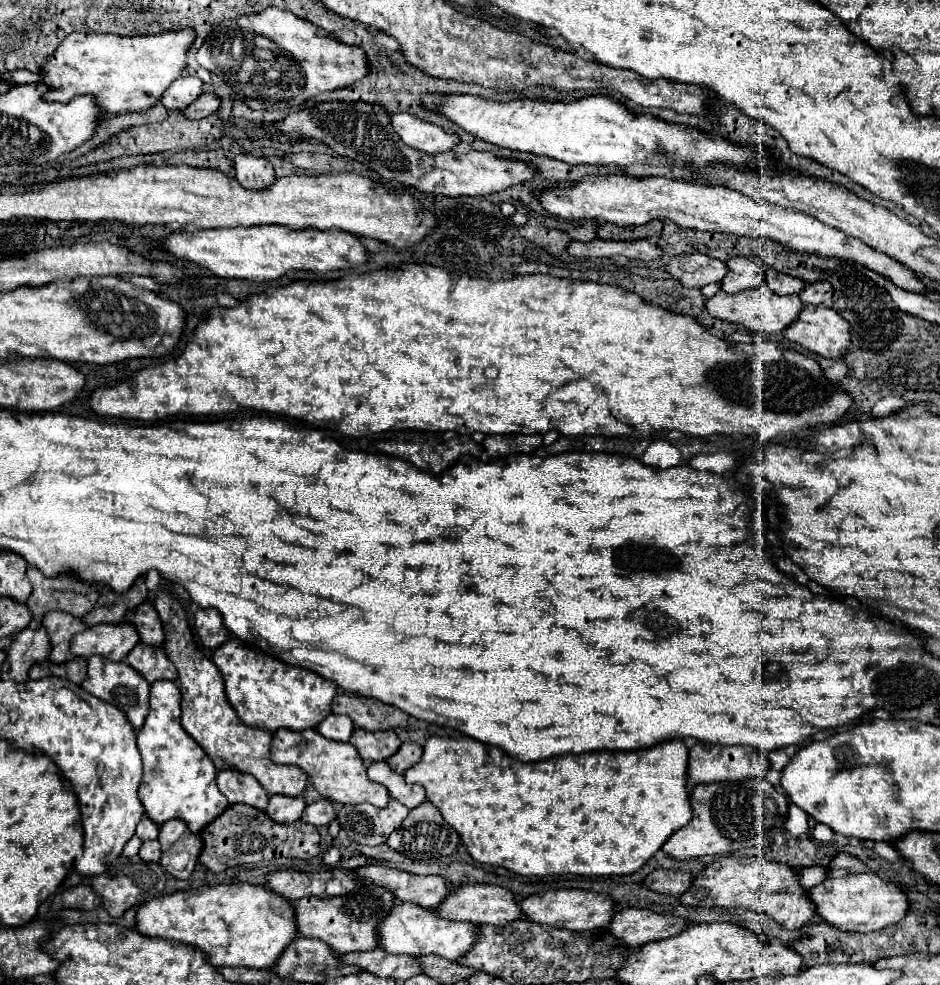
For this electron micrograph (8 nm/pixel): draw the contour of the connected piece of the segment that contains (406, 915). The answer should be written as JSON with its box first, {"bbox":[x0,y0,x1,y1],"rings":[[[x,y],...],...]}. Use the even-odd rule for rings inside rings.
{"bbox":[378,903,478,961],"rings":[[[400,903],[384,923],[380,923],[378,937],[380,937],[380,947],[388,953],[406,953],[406,955],[440,955],[444,959],[456,961],[458,957],[464,957],[476,945],[478,941],[478,925],[468,923],[468,921],[448,921],[438,917],[436,911],[424,909],[414,903]]]}

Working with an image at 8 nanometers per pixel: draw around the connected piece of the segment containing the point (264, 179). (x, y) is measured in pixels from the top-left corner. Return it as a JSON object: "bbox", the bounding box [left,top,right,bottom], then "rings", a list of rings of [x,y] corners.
{"bbox":[234,153,274,189],"rings":[[[240,153],[234,157],[234,173],[246,189],[264,189],[274,181],[274,167],[266,157]]]}

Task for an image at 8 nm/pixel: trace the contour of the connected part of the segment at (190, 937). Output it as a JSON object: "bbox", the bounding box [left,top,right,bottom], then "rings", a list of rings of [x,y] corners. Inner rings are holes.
{"bbox":[136,883,298,969],"rings":[[[222,883],[176,891],[148,901],[138,909],[136,929],[148,937],[160,937],[200,947],[216,967],[270,969],[286,945],[298,937],[292,903],[262,885]]]}

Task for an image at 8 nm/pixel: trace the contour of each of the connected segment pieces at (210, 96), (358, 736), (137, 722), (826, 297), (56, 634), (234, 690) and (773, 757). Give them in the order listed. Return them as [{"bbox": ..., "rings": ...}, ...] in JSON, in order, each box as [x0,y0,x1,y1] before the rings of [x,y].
[{"bbox":[184,93,218,119],"rings":[[[202,93],[194,103],[190,103],[184,111],[184,117],[188,119],[202,119],[202,117],[208,117],[212,115],[216,109],[218,109],[218,95],[214,93]]]},{"bbox":[350,729,402,763],"rings":[[[354,729],[352,737],[350,737],[350,743],[358,749],[360,757],[368,763],[370,761],[386,761],[402,745],[402,741],[398,739],[398,735],[392,729],[384,731]]]},{"bbox":[82,655,150,731],"rings":[[[100,655],[90,657],[88,659],[88,675],[86,675],[84,683],[82,683],[82,689],[92,693],[94,697],[118,707],[126,715],[126,719],[130,721],[134,731],[138,731],[144,725],[144,719],[148,715],[148,691],[150,691],[150,685],[126,661],[114,663],[114,661],[108,661],[108,659],[100,657]]]},{"bbox":[800,281,832,305],"rings":[[[818,281],[818,283],[810,283],[800,291],[800,301],[808,303],[808,305],[832,305],[832,285],[828,281]]]},{"bbox":[42,611,86,665],"rings":[[[50,611],[44,615],[44,621],[42,625],[46,627],[48,631],[48,637],[50,637],[50,643],[52,643],[52,653],[50,653],[50,661],[56,663],[56,665],[62,665],[68,661],[68,651],[70,651],[70,639],[84,631],[86,625],[64,613],[64,611]]]},{"bbox":[212,639,336,733],"rings":[[[230,639],[220,645],[220,649],[214,651],[212,661],[224,677],[228,703],[250,727],[260,727],[272,733],[280,727],[304,731],[318,727],[320,721],[332,713],[336,683],[312,673],[310,669],[286,665],[268,653],[262,655],[258,649],[252,649],[238,639]]]},{"bbox":[768,749,788,771],"rings":[[[782,749],[772,751],[768,759],[770,759],[770,767],[772,767],[772,769],[776,769],[776,771],[780,771],[780,769],[788,763],[788,755],[786,755]]]}]

